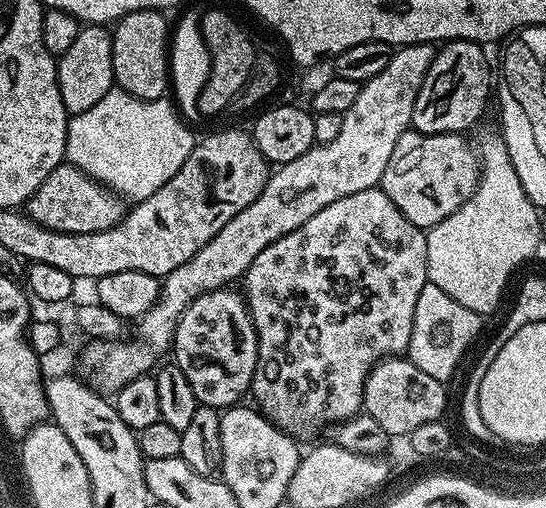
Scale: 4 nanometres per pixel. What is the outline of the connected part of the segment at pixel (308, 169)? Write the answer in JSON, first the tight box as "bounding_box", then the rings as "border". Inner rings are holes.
{"bounding_box":[82,42,436,395],"border":[[[429,42],[396,49],[382,72],[377,72],[373,80],[360,85],[357,100],[353,100],[353,108],[349,108],[342,114],[341,136],[337,136],[337,140],[310,146],[301,156],[297,156],[297,160],[282,163],[276,169],[279,171],[276,174],[274,171],[268,177],[261,196],[257,196],[257,200],[253,200],[249,208],[241,208],[241,212],[237,212],[237,216],[233,216],[233,220],[229,220],[229,224],[225,224],[225,228],[221,228],[221,232],[217,232],[217,236],[213,236],[213,240],[209,240],[209,244],[201,248],[201,252],[185,260],[181,268],[173,268],[173,272],[169,272],[166,278],[162,279],[157,304],[153,304],[153,308],[149,308],[149,312],[145,312],[143,317],[138,319],[136,338],[91,340],[86,343],[88,346],[83,350],[84,375],[82,374],[82,377],[104,395],[118,394],[121,388],[125,388],[125,384],[129,384],[129,380],[137,380],[137,376],[148,373],[160,361],[158,360],[159,353],[166,346],[168,349],[172,345],[175,329],[185,308],[189,308],[189,304],[197,300],[197,296],[230,287],[234,283],[231,282],[234,278],[235,281],[242,279],[249,264],[253,264],[253,260],[257,260],[257,256],[261,256],[261,252],[265,252],[269,244],[301,228],[301,224],[305,224],[309,216],[317,216],[317,212],[333,204],[333,200],[341,200],[341,196],[353,196],[353,192],[376,189],[383,181],[385,164],[389,164],[389,156],[393,156],[393,148],[397,148],[397,140],[401,140],[401,136],[412,129],[413,104],[417,104],[417,92],[421,92],[421,84],[433,64],[435,52],[436,47]]]}

